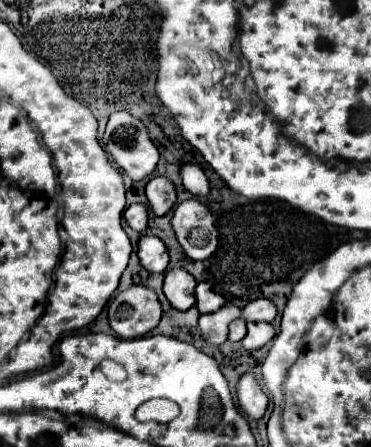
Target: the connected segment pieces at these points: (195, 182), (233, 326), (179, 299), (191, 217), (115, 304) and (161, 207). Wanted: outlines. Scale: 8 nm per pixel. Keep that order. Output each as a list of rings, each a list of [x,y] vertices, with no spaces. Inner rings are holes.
[[[182,163],[180,165],[180,177],[182,177],[184,187],[190,193],[194,193],[198,197],[208,195],[210,185],[208,185],[208,179],[206,179],[206,175],[204,175],[200,165],[196,165],[196,163]]]
[[[242,319],[232,321],[230,323],[230,335],[228,335],[228,339],[230,341],[242,341],[244,335],[246,335],[246,321],[242,321]]]
[[[186,269],[166,271],[164,295],[172,303],[172,307],[176,307],[180,311],[190,309],[196,303],[194,287],[196,287],[196,279]]]
[[[198,199],[184,201],[174,209],[172,227],[184,253],[194,261],[208,259],[219,247],[215,217]]]
[[[134,285],[118,293],[108,307],[108,321],[122,339],[136,339],[150,333],[162,317],[156,293],[144,285]]]
[[[154,177],[146,185],[146,197],[154,215],[166,215],[176,203],[176,189],[166,177]]]

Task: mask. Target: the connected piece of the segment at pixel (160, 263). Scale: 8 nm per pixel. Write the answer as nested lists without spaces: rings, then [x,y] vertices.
[[[144,235],[138,243],[138,257],[146,271],[164,273],[168,267],[168,251],[164,243],[154,235]]]

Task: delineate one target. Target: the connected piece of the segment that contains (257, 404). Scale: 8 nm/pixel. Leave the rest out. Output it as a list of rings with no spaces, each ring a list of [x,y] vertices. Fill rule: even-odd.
[[[244,373],[240,377],[236,391],[238,391],[238,401],[240,401],[240,407],[244,409],[244,413],[258,421],[268,409],[268,397],[264,395],[262,385],[256,381],[256,377],[252,373]]]

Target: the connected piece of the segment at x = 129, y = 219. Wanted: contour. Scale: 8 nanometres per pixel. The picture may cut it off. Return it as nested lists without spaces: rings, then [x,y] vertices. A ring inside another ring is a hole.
[[[134,203],[130,205],[126,211],[124,211],[124,219],[126,223],[134,229],[134,231],[144,231],[146,229],[146,223],[148,223],[148,211],[142,203]]]

